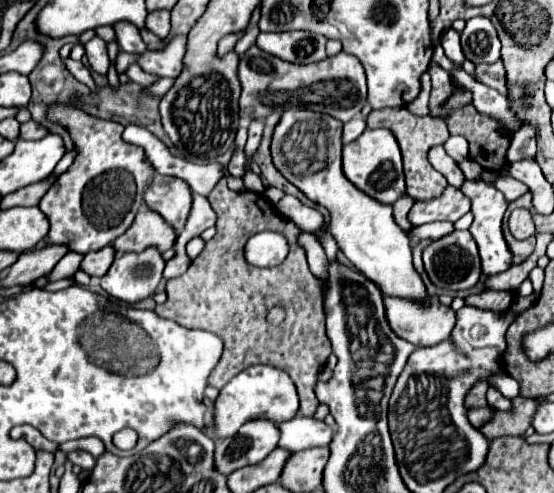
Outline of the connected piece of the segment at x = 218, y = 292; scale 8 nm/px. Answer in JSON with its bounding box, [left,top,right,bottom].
[154,178,332,416]

